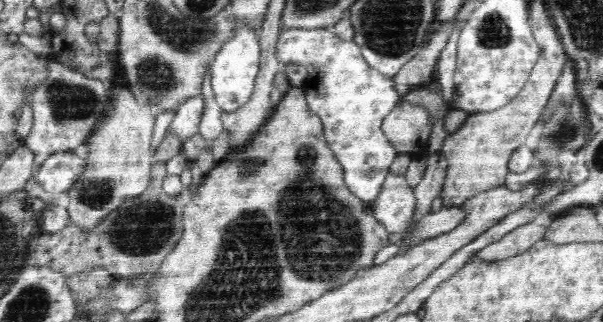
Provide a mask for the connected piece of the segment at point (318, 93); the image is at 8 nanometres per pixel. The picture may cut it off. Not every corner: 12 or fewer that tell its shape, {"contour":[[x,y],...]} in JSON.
{"contour":[[283,27],[282,67],[324,121],[346,187],[370,208],[398,155],[382,131],[404,97],[357,43]]}

